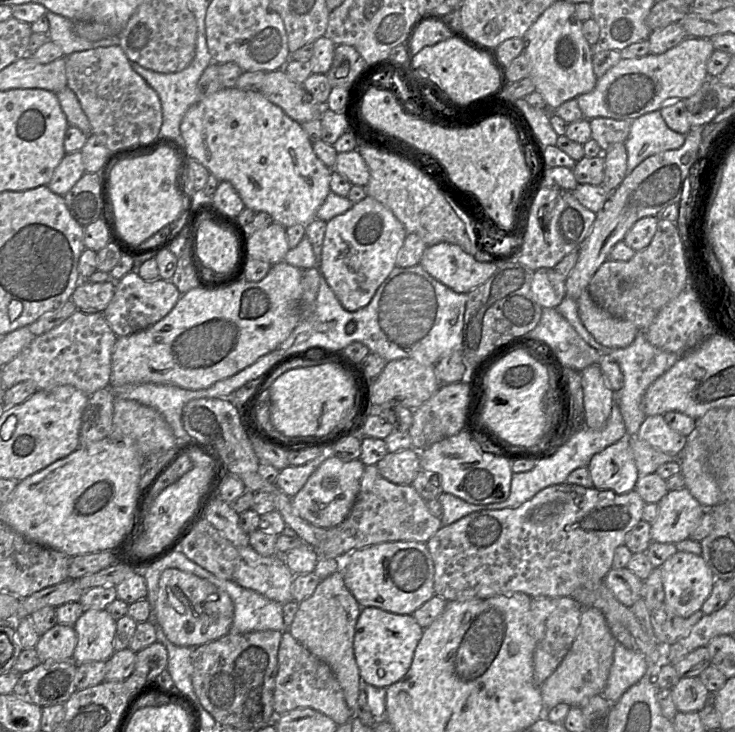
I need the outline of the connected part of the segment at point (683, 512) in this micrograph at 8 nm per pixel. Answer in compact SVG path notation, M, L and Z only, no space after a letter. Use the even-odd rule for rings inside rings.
M684 487L668 491L658 504L658 515L651 524L651 540L676 544L685 539L699 526L705 508Z

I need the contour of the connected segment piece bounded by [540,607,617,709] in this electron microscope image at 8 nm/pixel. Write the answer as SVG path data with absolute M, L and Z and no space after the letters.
M595 607L583 608L578 633L570 650L540 687L545 709L560 703L581 707L590 697L601 695L613 663L616 643L603 613Z

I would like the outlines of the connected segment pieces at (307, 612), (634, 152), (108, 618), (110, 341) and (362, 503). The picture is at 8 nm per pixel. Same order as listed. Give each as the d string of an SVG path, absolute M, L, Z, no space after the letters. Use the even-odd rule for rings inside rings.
M337 571L320 581L314 593L299 602L294 620L288 628L300 644L331 667L343 690L346 703L354 714L363 688L353 649L355 626L361 609L345 586L342 571Z
M659 110L646 113L631 123L630 133L624 142L627 150L627 174L646 158L682 147L686 135L671 130Z
M85 609L74 624L77 643L73 661L83 664L107 661L114 654L116 620L106 609Z
M75 311L59 326L50 331L34 337L13 360L1 368L2 384L5 389L23 382L32 381L37 390L50 390L61 385L71 385L88 395L110 386L112 352L117 340L103 312L86 313Z
M376 465L364 467L360 491L346 519L327 529L326 538L313 547L319 559L344 560L352 551L375 544L395 541L427 541L442 527L441 519L433 516L427 501L412 485L397 485L382 477Z

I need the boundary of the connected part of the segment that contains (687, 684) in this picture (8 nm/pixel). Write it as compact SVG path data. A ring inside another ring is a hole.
M699 677L681 678L671 689L678 712L699 712L706 705L709 691Z

